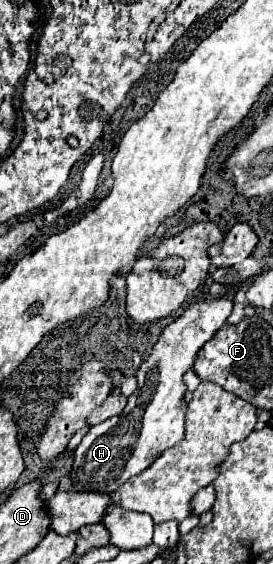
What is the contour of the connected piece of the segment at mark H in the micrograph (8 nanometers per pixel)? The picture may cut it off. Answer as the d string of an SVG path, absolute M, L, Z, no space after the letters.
M241 283L231 285L229 295L223 299L207 299L191 305L177 321L163 329L149 359L137 371L139 389L129 397L123 413L91 427L75 449L71 481L77 491L111 495L123 485L123 481L147 469L159 455L163 455L165 449L183 441L187 413L187 403L183 401L183 393L187 391L183 373L193 365L197 351L231 315L233 295L239 287Z

